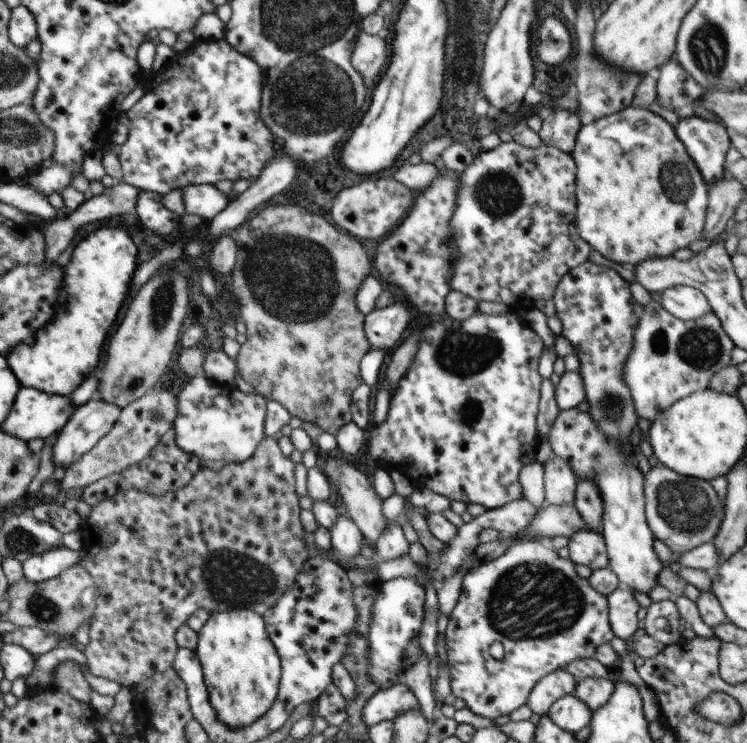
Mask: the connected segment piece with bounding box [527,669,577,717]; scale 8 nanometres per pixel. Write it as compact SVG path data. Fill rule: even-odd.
M566 669L555 670L536 683L530 691L527 705L534 714L547 715L556 700L575 694L576 685L576 679Z

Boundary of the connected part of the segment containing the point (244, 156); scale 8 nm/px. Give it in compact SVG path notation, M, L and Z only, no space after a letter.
M226 38L197 40L190 50L176 53L165 68L149 77L144 96L127 111L128 137L118 147L123 181L138 190L164 195L185 186L257 179L275 157L274 136L260 118L261 100L262 70L252 58L236 52Z

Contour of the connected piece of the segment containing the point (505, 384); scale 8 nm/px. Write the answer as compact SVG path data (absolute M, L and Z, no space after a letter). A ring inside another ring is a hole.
M515 309L512 313L498 314L490 316L481 311L476 311L470 318L457 321L450 316L445 316L443 320L438 320L434 324L422 329L422 338L418 342L418 352L414 360L410 362L408 372L398 382L396 392L392 394L389 402L388 414L382 424L374 426L370 430L370 441L368 441L369 454L377 465L384 468L396 469L407 476L418 489L430 489L448 500L464 502L464 504L477 504L484 506L486 510L503 507L509 502L524 499L522 486L519 486L519 472L523 466L528 466L536 462L536 448L540 440L538 430L536 430L536 415L538 414L538 402L540 402L540 385L543 377L538 372L538 360L544 342L528 324L521 319L521 312Z

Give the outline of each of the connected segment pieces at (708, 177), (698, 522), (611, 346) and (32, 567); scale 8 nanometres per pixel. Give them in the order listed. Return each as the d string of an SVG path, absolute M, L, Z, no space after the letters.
M693 115L681 118L675 125L675 133L707 185L724 178L726 152L731 147L731 131L724 124Z
M653 466L643 482L646 522L655 539L675 553L690 551L701 544L710 544L720 530L724 505L711 482L682 476L667 466Z
M590 259L565 274L556 287L552 298L556 309L555 316L562 322L561 335L572 344L574 355L580 363L580 373L564 371L558 385L554 388L554 396L560 411L576 409L585 400L589 404L588 414L598 424L598 428L606 434L606 438L620 440L628 452L633 453L631 434L638 426L638 414L634 408L634 400L630 388L624 382L624 364L634 348L634 330L644 314L644 306L636 302L630 292L630 283L616 270L596 264Z
M64 546L34 554L22 563L23 577L33 583L52 580L72 565L79 564L82 555L82 550L73 551Z

